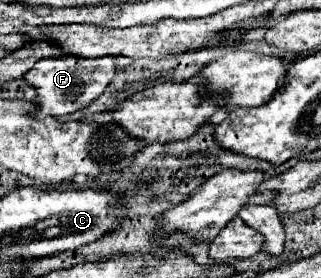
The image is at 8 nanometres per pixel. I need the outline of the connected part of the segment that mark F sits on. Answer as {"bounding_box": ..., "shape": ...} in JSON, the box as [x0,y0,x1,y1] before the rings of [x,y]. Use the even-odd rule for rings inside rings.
{"bounding_box":[23,54,115,118],"shape":[[[67,54],[61,58],[43,58],[35,62],[35,66],[23,78],[29,86],[37,90],[37,100],[33,104],[39,106],[39,112],[35,112],[35,116],[47,118],[47,116],[65,116],[89,106],[93,100],[97,100],[103,94],[113,74],[115,68],[109,66],[103,58],[87,60],[87,58],[77,58]]]}

